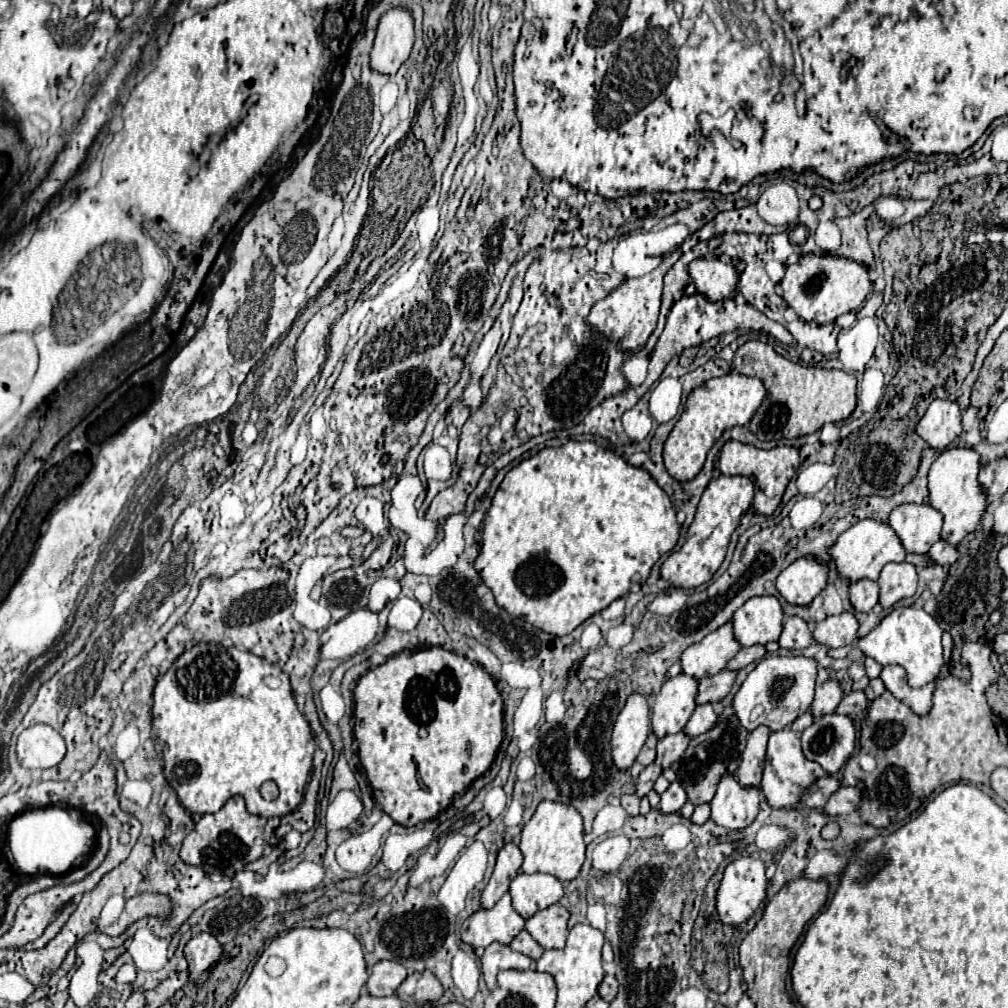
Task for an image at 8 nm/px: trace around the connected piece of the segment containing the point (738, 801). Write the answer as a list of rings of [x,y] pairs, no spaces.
[[[735,774],[723,776],[715,792],[715,798],[711,800],[711,820],[729,830],[743,830],[755,820],[757,810],[759,810],[759,790],[739,786],[739,782],[735,780]]]

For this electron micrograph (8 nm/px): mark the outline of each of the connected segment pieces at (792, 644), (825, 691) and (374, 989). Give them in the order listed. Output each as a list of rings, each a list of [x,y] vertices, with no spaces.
[[[797,616],[785,618],[783,632],[779,636],[779,646],[781,648],[785,648],[785,650],[803,650],[803,648],[811,646],[811,642],[813,642],[813,636],[811,636],[809,624],[803,618],[797,618]]]
[[[827,680],[819,688],[815,688],[815,698],[813,698],[813,704],[809,708],[813,718],[821,720],[823,716],[833,714],[835,708],[839,706],[841,698],[843,698],[843,692],[841,692],[837,680]]]
[[[381,960],[371,968],[371,974],[365,986],[371,996],[393,996],[399,984],[405,980],[405,976],[407,972],[399,962]]]

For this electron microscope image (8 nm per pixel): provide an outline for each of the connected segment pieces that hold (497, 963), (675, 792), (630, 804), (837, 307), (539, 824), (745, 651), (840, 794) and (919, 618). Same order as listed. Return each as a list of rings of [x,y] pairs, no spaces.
[[[493,942],[485,948],[483,956],[481,956],[481,972],[483,972],[483,978],[487,982],[487,988],[493,990],[495,984],[497,984],[497,974],[501,970],[529,970],[533,964],[533,960],[521,952],[515,952],[511,950],[509,946],[505,944],[499,944],[499,942]]]
[[[673,782],[673,784],[661,794],[661,806],[659,806],[659,810],[661,810],[663,814],[675,814],[675,812],[679,812],[679,810],[683,808],[685,802],[687,802],[687,796],[685,796],[681,784],[679,784],[679,782]]]
[[[623,794],[621,806],[625,808],[625,812],[627,812],[629,816],[637,816],[637,814],[639,814],[639,798],[637,798],[635,794]]]
[[[801,256],[797,264],[787,266],[785,278],[779,282],[783,290],[783,300],[803,318],[815,320],[817,324],[835,322],[837,316],[845,312],[855,312],[863,306],[867,296],[873,290],[867,268],[849,258],[833,258],[833,256]]]
[[[541,802],[533,818],[521,830],[519,850],[523,852],[523,866],[521,872],[525,874],[551,874],[561,882],[569,882],[577,878],[583,860],[585,860],[585,842],[583,842],[583,820],[575,808],[567,808],[565,804],[555,802]]]
[[[749,646],[749,648],[741,648],[741,650],[735,654],[735,658],[727,664],[727,670],[735,670],[735,672],[737,672],[737,670],[745,668],[747,664],[761,660],[765,654],[767,654],[767,652],[765,652],[763,646]]]
[[[839,788],[835,794],[831,794],[831,798],[827,800],[823,812],[827,816],[839,816],[839,814],[849,814],[853,810],[857,810],[861,796],[857,788]]]
[[[907,606],[907,608],[895,608],[891,614],[887,614],[881,624],[871,630],[865,638],[857,640],[855,644],[861,648],[861,652],[873,660],[877,660],[883,666],[899,664],[907,670],[907,680],[911,688],[921,688],[927,682],[931,682],[941,664],[943,664],[943,646],[941,646],[941,626],[933,616],[929,616],[919,606]]]

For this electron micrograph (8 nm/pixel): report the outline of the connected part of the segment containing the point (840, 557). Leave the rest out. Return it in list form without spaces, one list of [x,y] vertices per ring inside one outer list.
[[[869,518],[869,520],[859,520],[849,530],[839,534],[835,544],[829,546],[829,556],[831,556],[831,562],[837,570],[837,574],[847,584],[855,584],[863,578],[877,580],[879,572],[885,564],[903,562],[907,552],[903,552],[903,546],[899,544],[899,538],[895,536],[895,532],[891,532],[889,524],[881,524],[881,522],[875,522]]]

